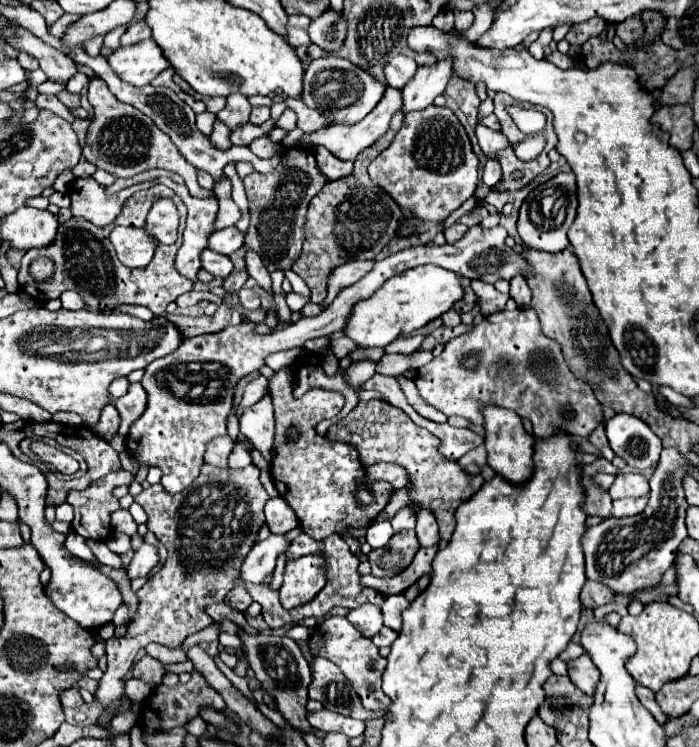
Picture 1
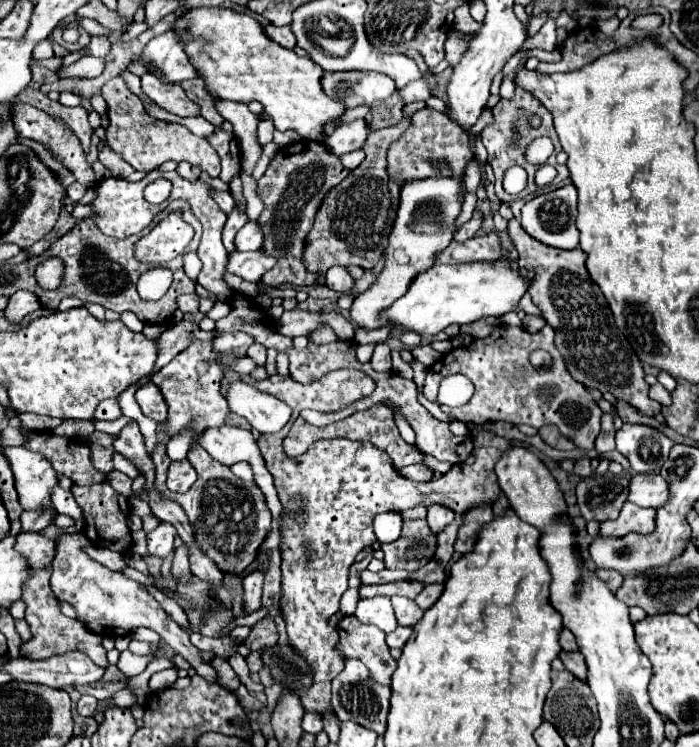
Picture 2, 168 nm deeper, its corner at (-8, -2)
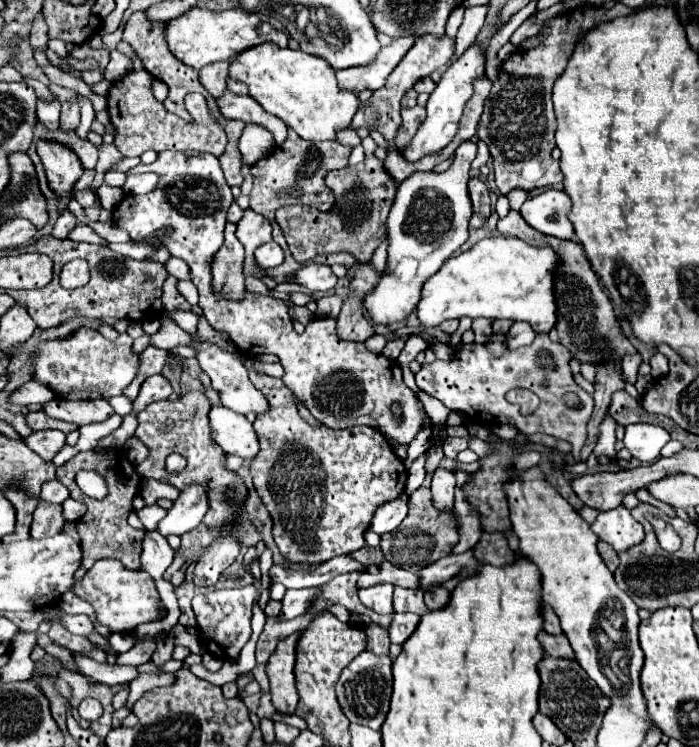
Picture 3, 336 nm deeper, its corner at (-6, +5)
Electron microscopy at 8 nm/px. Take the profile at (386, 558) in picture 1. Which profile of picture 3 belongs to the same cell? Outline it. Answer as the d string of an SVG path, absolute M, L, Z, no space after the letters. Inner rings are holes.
M424 480L424 484L416 492L412 492L408 506L410 506L408 514L402 520L400 528L384 534L380 548L392 564L396 564L404 570L410 570L410 572L418 572L422 566L444 558L452 550L452 546L458 542L458 524L456 524L452 512L438 512L432 506L430 480Z

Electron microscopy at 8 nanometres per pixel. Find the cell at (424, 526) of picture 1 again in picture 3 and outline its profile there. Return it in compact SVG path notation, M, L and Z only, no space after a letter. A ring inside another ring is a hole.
M438 468L434 472L432 478L432 504L438 510L450 510L454 506L454 488L456 488L456 480L454 474L448 470Z

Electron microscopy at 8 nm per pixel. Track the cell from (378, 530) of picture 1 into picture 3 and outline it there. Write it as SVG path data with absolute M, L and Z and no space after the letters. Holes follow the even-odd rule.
M402 494L402 496L398 496L398 500L378 506L378 510L374 512L374 518L370 522L370 530L374 530L376 534L386 534L400 526L400 520L406 516L406 512L408 512L408 496Z

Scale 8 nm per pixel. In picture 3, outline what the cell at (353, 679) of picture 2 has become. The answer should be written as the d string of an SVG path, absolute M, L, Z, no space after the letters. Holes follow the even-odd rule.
M360 652L340 674L336 684L336 696L346 718L356 724L380 730L390 704L392 694L392 660L388 656L376 656L372 652Z

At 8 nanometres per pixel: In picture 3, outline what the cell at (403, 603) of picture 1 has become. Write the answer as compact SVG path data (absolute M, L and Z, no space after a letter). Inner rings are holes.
M394 588L394 610L396 612L414 612L414 614L422 616L428 612L422 596L424 596L424 590L420 590L420 588L416 588L416 590Z

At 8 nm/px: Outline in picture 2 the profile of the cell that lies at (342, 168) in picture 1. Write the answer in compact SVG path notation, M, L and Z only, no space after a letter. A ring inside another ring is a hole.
M358 149L358 151L352 151L352 153L346 153L346 155L342 155L340 157L342 159L342 163L344 163L344 167L346 169L356 169L362 161L364 161L364 151L362 149Z

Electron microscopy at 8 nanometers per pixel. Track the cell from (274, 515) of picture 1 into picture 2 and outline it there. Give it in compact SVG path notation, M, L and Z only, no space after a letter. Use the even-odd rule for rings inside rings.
M222 425L222 427L208 427L202 435L200 435L200 441L198 441L216 461L224 463L224 465L234 465L238 461L246 461L250 463L253 468L254 481L260 487L265 496L266 503L268 503L268 509L272 511L272 517L274 521L282 521L282 505L278 501L278 495L276 489L274 489L274 483L272 483L272 475L268 473L266 465L264 465L264 457L258 449L258 443L256 439L252 437L252 433L248 429L238 429L238 427L232 427L232 425Z

